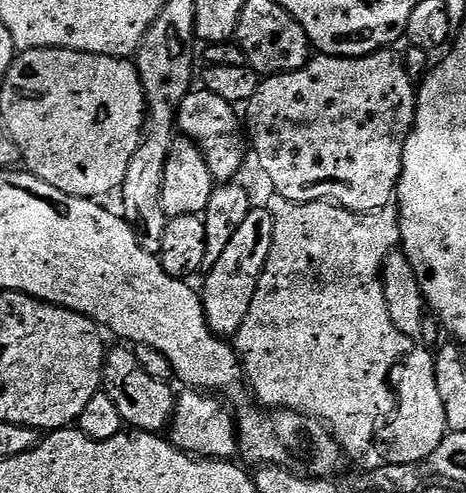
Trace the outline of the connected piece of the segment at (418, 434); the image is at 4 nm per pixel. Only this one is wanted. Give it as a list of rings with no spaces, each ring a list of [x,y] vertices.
[[[415,347],[390,371],[388,381],[395,396],[395,410],[377,435],[383,461],[388,465],[413,464],[427,459],[449,431],[444,401],[436,381],[435,358],[432,350]]]

